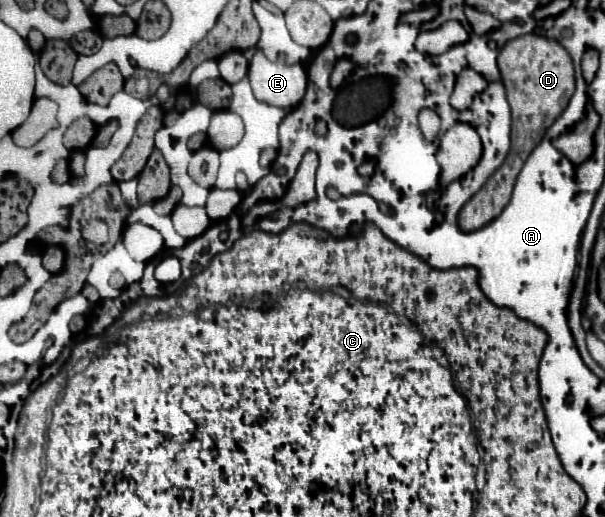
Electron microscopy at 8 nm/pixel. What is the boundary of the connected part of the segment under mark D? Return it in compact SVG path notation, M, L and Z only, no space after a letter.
M523 35L501 49L497 63L511 105L511 151L505 163L497 169L497 177L517 177L529 153L565 111L575 91L573 61L559 43L539 35Z

